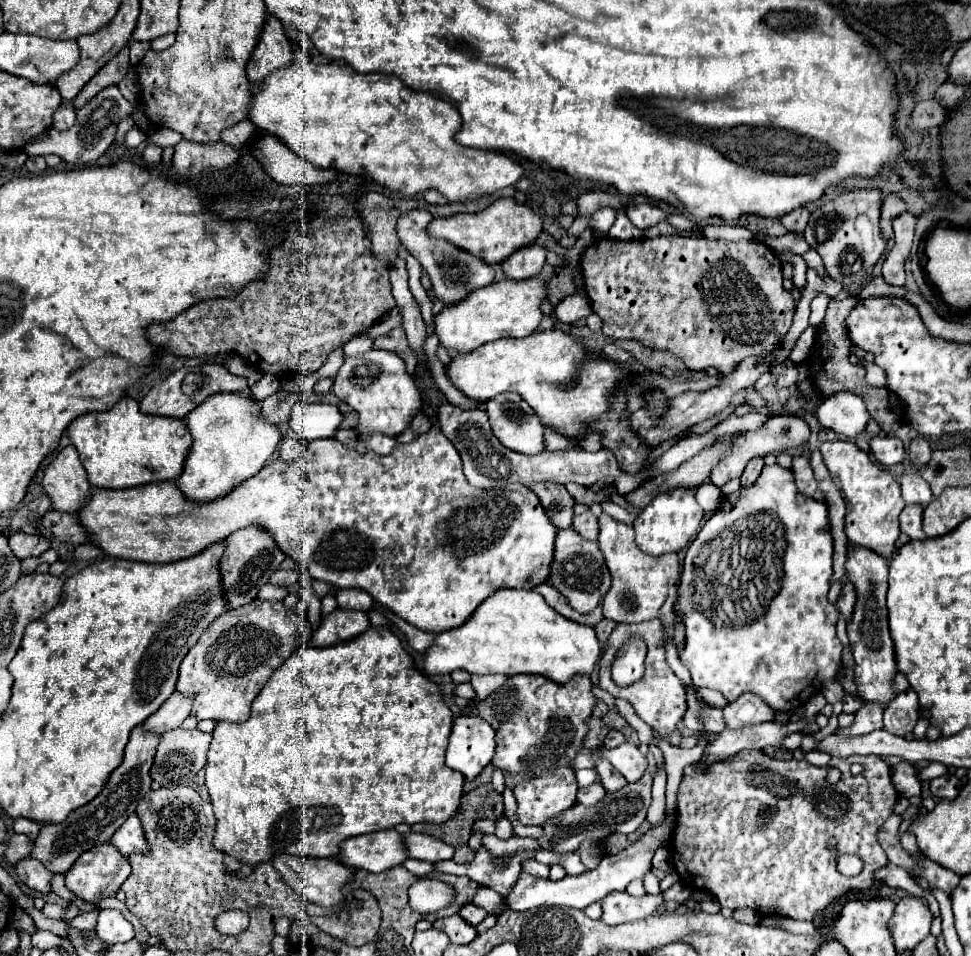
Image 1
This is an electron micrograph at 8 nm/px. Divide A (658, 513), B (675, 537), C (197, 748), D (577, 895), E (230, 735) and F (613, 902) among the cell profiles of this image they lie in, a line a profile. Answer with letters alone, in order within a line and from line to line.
A B
C
D
E
F

